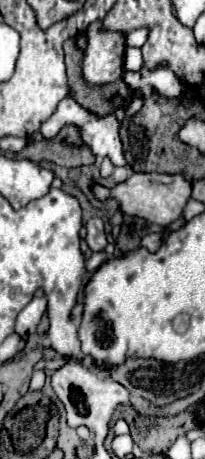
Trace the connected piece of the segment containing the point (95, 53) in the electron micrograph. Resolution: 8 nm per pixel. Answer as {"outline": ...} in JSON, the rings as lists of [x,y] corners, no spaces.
{"outline":[[[102,21],[90,25],[86,31],[86,57],[84,57],[84,79],[88,83],[104,85],[124,75],[126,37],[120,31],[104,29]]]}

